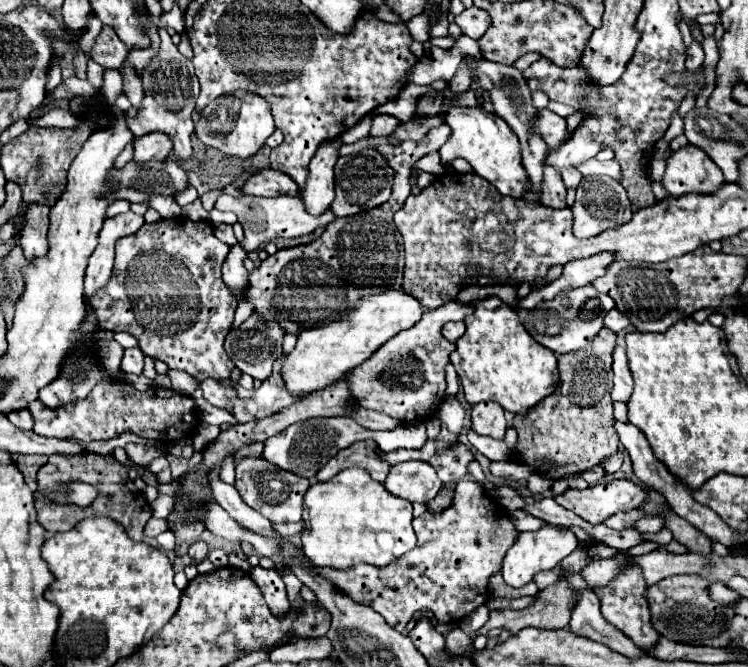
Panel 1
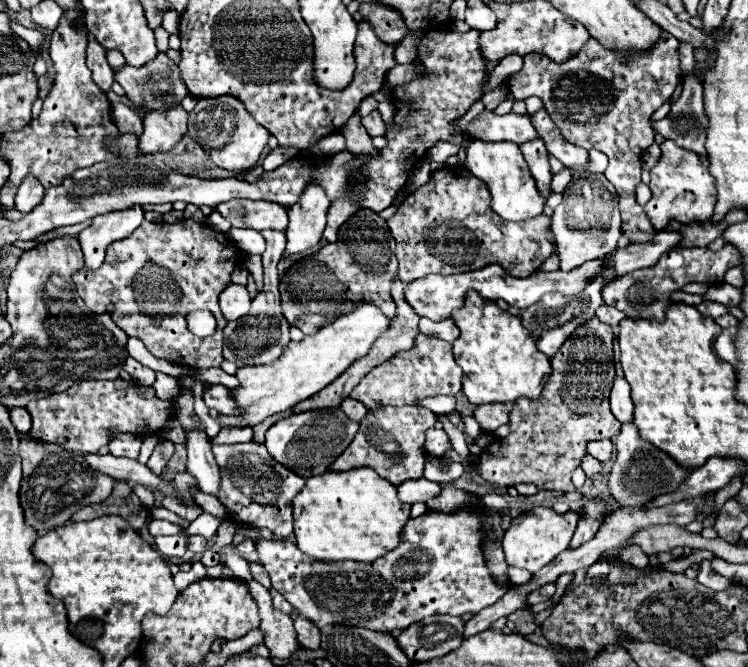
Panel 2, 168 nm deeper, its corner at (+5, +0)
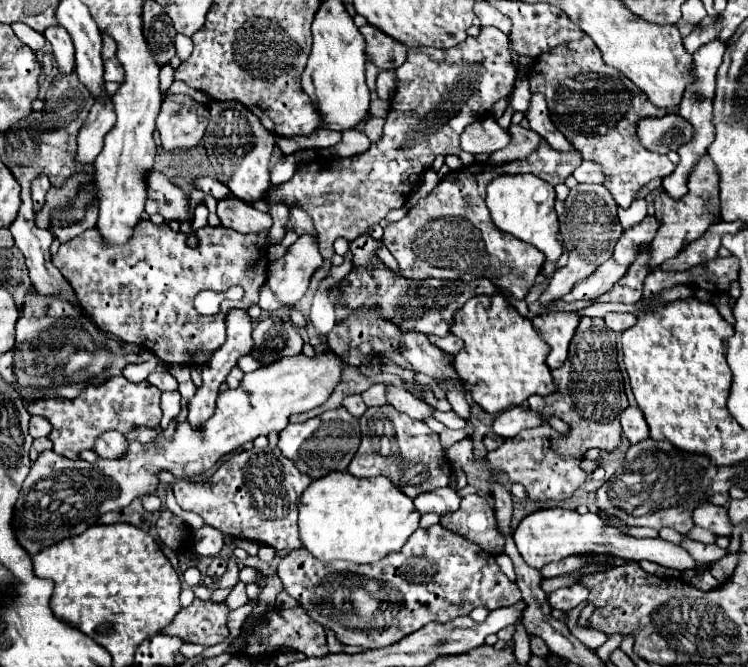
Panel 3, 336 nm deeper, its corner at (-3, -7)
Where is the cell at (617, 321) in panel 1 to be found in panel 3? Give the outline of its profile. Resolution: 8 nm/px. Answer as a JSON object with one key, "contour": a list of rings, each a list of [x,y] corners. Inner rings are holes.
{"contour":[[[608,313],[604,317],[604,321],[612,331],[622,333],[624,329],[628,329],[628,327],[632,327],[636,323],[636,315],[632,315],[632,313]]]}

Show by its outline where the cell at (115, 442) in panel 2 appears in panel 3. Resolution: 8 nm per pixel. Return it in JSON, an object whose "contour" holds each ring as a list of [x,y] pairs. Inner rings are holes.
{"contour":[[[106,431],[94,443],[94,451],[104,459],[120,459],[122,455],[126,455],[126,447],[128,439],[118,431]]]}

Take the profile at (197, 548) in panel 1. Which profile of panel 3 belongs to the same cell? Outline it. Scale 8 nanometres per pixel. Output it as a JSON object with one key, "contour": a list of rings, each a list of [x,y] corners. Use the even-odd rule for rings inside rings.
{"contour":[[[204,525],[202,529],[198,531],[192,531],[192,537],[190,537],[190,551],[192,553],[198,553],[198,555],[218,555],[218,551],[224,547],[224,535],[210,527],[210,525]]]}

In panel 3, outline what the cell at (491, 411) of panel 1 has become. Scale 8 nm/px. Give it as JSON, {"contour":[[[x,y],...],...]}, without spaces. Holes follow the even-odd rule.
{"contour":[[[518,405],[496,415],[492,423],[492,431],[500,437],[516,437],[522,429],[536,427],[536,425],[540,425],[540,415],[524,405]]]}

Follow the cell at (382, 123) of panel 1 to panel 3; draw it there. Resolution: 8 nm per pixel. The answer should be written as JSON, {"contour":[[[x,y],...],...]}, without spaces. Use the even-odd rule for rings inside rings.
{"contour":[[[370,117],[370,119],[368,119],[368,123],[366,123],[366,127],[364,127],[364,133],[366,133],[366,137],[368,137],[372,143],[382,137],[384,123],[386,123],[386,119],[380,119],[380,117]]]}

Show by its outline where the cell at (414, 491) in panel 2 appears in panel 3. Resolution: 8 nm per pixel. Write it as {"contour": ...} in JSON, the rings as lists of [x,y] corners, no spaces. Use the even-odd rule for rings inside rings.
{"contour":[[[444,487],[444,489],[432,491],[432,493],[418,495],[414,499],[414,507],[420,513],[438,513],[438,515],[444,515],[444,513],[456,511],[458,505],[460,505],[460,501],[462,501],[462,497],[454,489]]]}

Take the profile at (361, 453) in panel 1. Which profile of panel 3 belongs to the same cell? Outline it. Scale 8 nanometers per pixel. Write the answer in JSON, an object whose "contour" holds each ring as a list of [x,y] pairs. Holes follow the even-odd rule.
{"contour":[[[392,405],[370,407],[360,417],[362,443],[354,459],[348,465],[348,473],[354,477],[388,477],[408,497],[416,497],[424,491],[446,487],[450,479],[450,463],[442,453],[438,433],[434,433],[424,421],[416,421],[406,413],[396,411]],[[384,431],[384,433],[376,433]]]}

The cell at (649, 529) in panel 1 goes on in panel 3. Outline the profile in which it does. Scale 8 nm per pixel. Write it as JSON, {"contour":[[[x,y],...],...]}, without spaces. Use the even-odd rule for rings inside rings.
{"contour":[[[700,503],[694,509],[692,519],[694,519],[696,527],[708,529],[716,535],[726,535],[726,537],[732,535],[732,527],[730,527],[730,521],[726,515],[726,507],[718,507],[712,503]]]}

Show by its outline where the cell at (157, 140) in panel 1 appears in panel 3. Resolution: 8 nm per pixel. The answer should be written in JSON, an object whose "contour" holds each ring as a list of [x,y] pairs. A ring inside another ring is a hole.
{"contour":[[[186,95],[166,97],[156,117],[156,129],[160,131],[162,149],[174,151],[198,145],[208,119],[210,113],[206,105],[200,105]]]}

